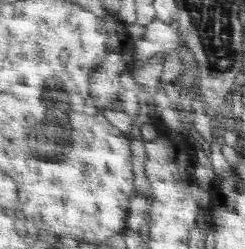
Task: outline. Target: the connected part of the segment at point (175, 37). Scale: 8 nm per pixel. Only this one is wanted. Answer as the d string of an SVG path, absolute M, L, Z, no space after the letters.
M157 19L149 24L142 39L135 42L134 56L138 60L150 60L157 54L169 53L184 46L183 36L171 24Z

